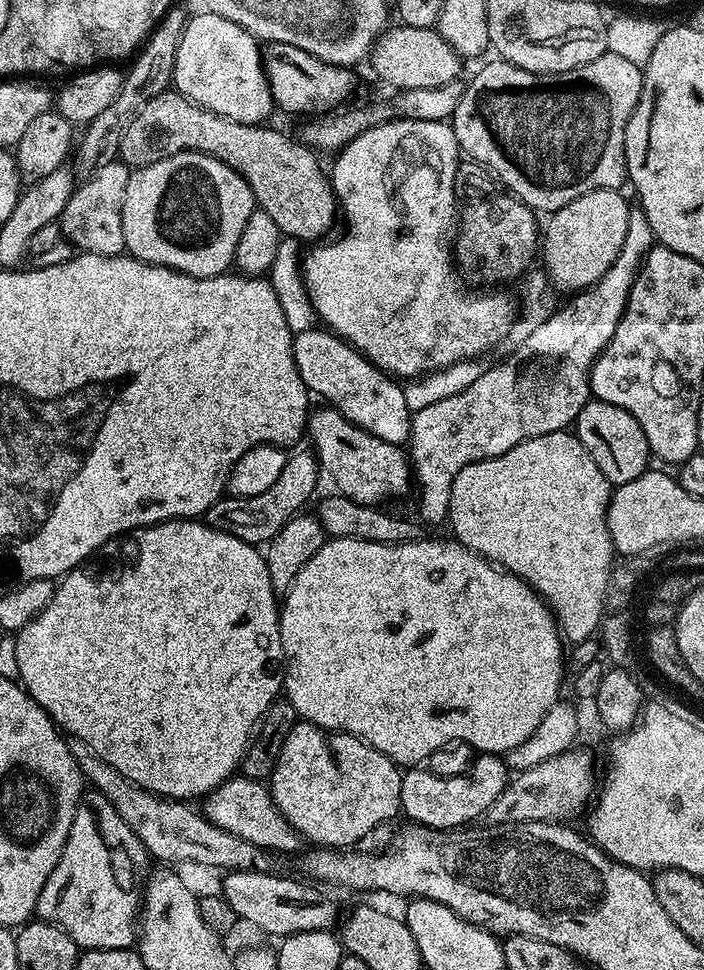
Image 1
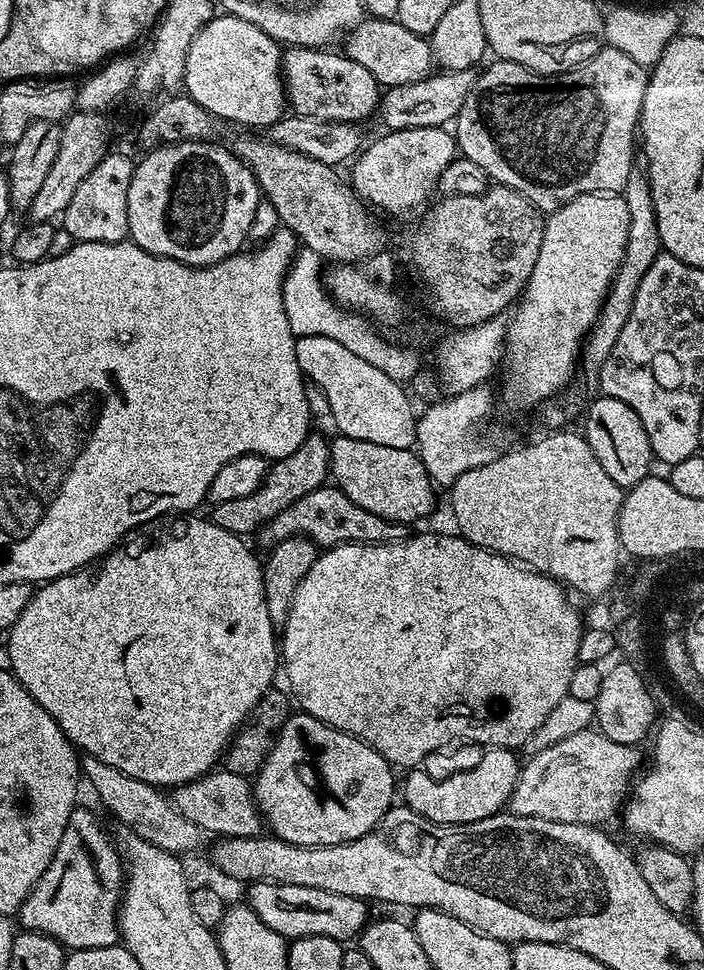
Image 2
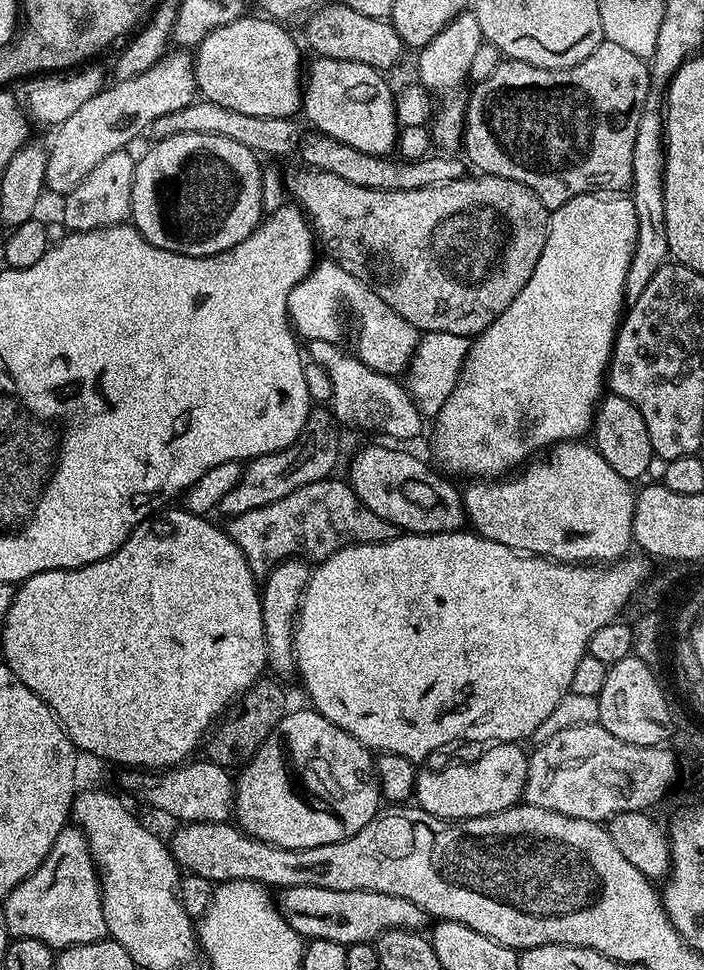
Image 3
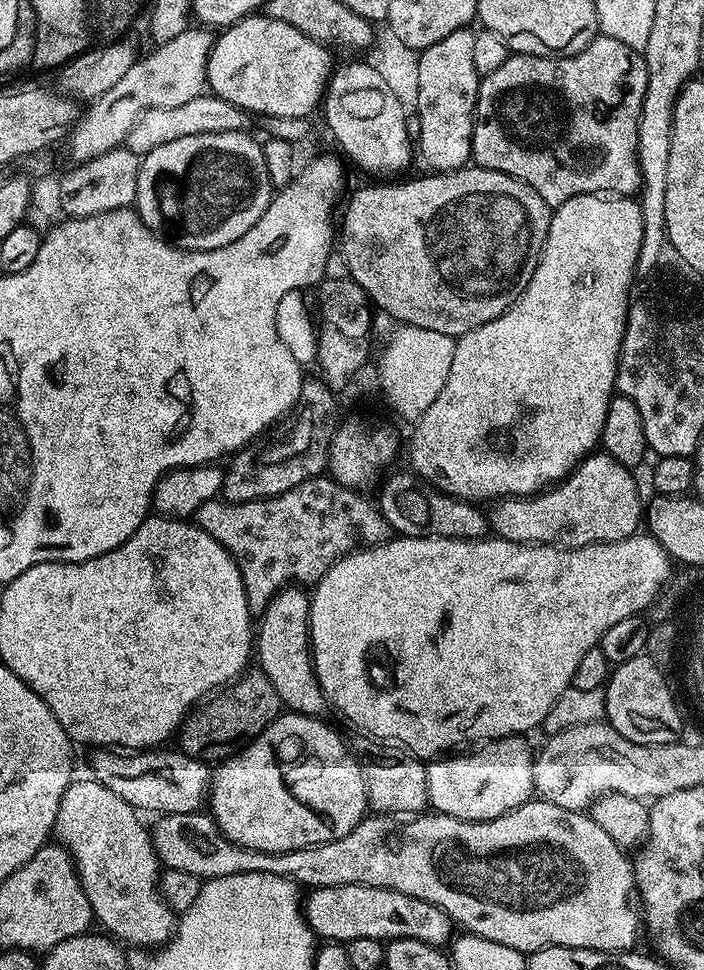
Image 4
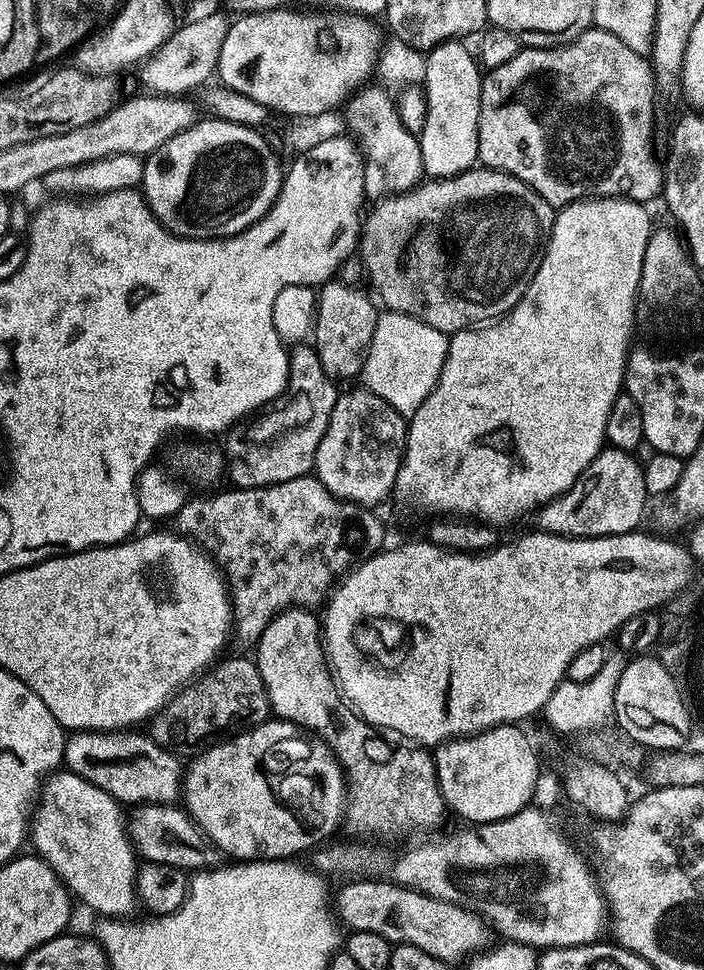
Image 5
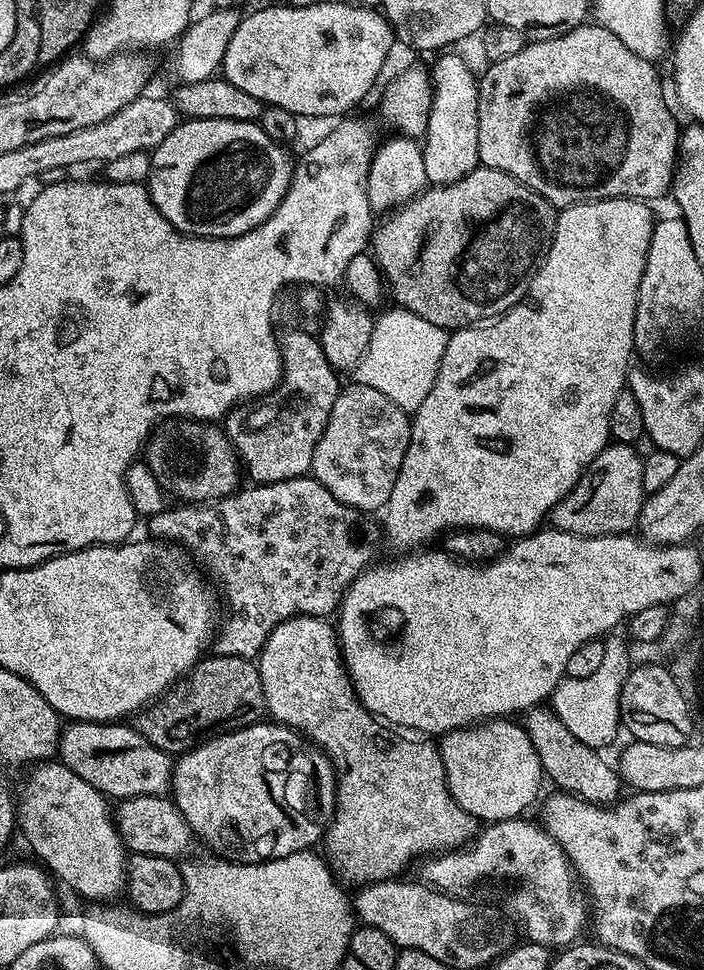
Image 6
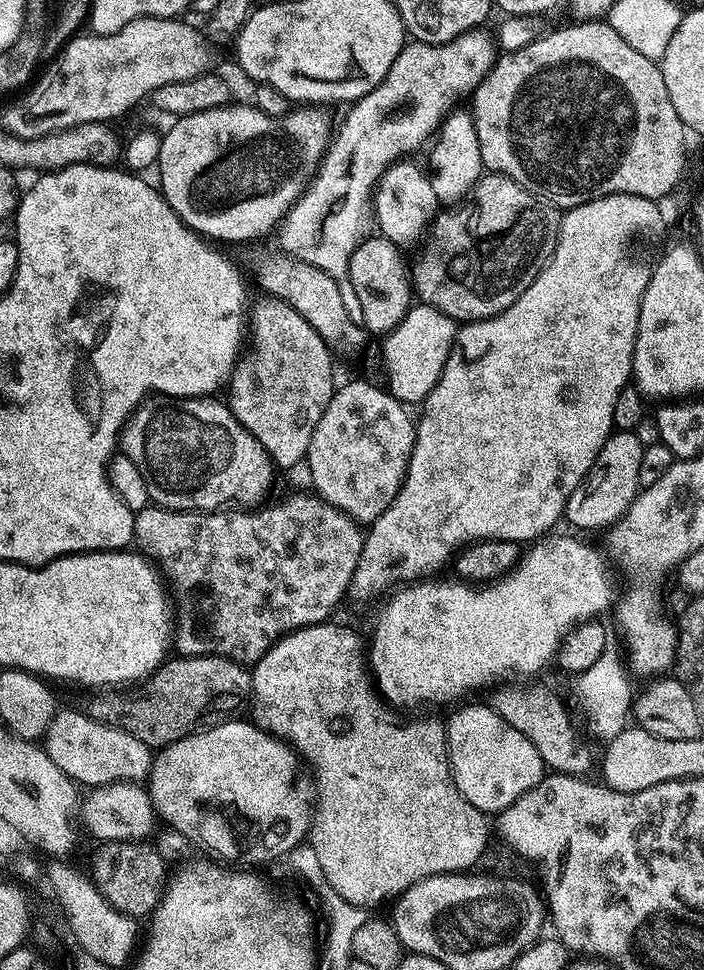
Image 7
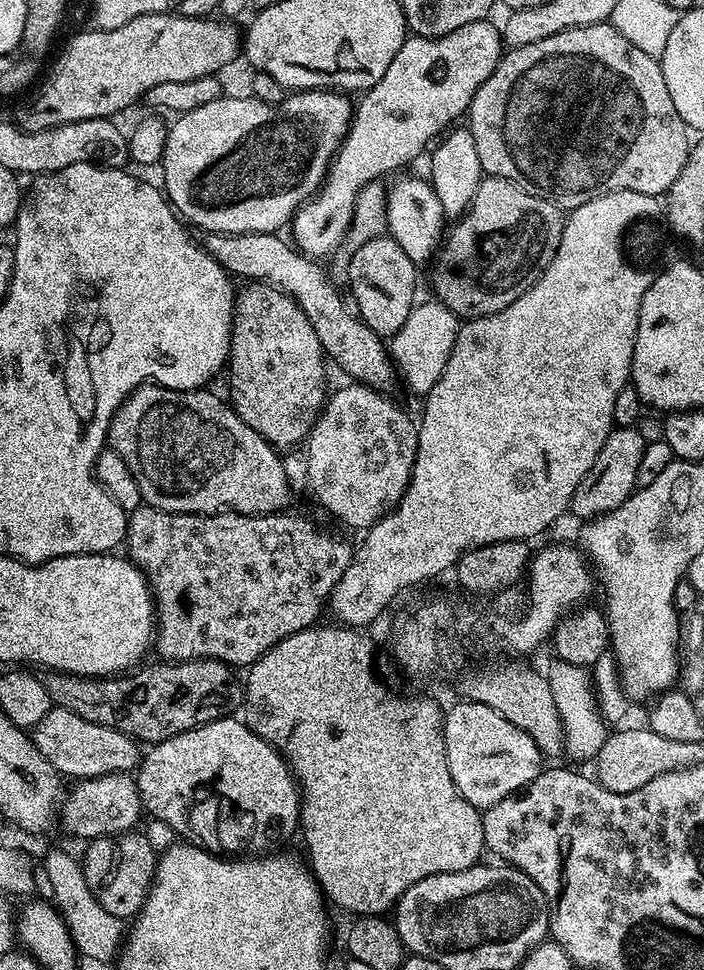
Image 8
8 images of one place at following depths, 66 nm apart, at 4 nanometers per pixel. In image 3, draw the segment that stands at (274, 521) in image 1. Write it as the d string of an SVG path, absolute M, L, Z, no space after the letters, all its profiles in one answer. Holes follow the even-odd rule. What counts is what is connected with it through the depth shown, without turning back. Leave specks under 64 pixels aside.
M313 407L302 434L289 448L247 461L246 467L241 471L238 486L234 486L234 490L222 498L219 515L231 518L246 514L248 510L258 510L258 506L270 506L270 502L278 502L278 498L286 498L286 494L294 494L294 490L310 482L329 479L335 473L332 471L340 456L340 440L336 437L335 427L337 428L334 417L327 407Z

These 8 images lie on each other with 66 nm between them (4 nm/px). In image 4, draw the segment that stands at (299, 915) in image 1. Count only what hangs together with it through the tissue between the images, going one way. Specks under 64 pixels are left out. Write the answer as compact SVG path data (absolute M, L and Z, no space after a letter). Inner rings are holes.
M347 884L311 889L303 897L302 911L308 927L324 942L347 942L354 938L387 942L405 936L418 938L418 942L444 946L454 936L454 922L438 906L374 886Z

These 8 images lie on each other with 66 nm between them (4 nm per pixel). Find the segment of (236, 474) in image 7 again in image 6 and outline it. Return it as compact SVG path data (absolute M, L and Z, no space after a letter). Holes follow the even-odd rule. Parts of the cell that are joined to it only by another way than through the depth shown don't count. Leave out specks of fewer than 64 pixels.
M177 419L175 422L164 422L153 431L146 441L146 447L142 453L148 469L158 478L158 482L164 487L169 497L177 496L180 502L211 502L221 500L224 496L230 496L237 491L236 468L238 472L238 457L232 441L223 427L212 422L199 420Z

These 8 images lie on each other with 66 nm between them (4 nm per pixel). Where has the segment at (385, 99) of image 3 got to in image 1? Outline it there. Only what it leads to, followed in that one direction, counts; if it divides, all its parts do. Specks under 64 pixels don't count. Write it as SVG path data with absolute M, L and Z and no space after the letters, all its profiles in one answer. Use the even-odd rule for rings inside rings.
M268 44L262 52L264 73L268 75L268 89L272 95L272 103L284 112L312 112L315 108L332 110L339 102L340 96L348 96L355 86L356 80L352 68L343 68L337 64L327 64L314 54L306 54L306 50L298 50L298 46L289 44Z

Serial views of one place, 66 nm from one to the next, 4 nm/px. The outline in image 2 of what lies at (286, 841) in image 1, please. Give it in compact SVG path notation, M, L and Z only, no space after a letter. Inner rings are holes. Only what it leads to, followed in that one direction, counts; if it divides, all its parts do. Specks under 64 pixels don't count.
M213 770L197 780L171 789L170 801L182 814L182 817L200 828L201 833L213 832L213 837L260 836L262 817L256 805L253 785L249 777L230 774L223 770Z

